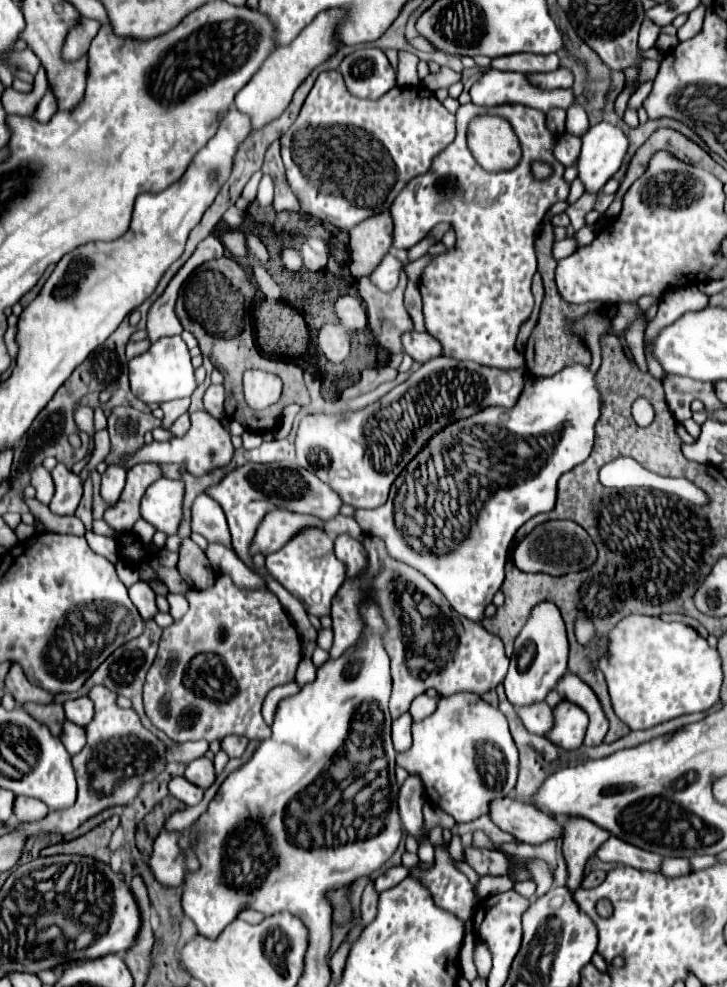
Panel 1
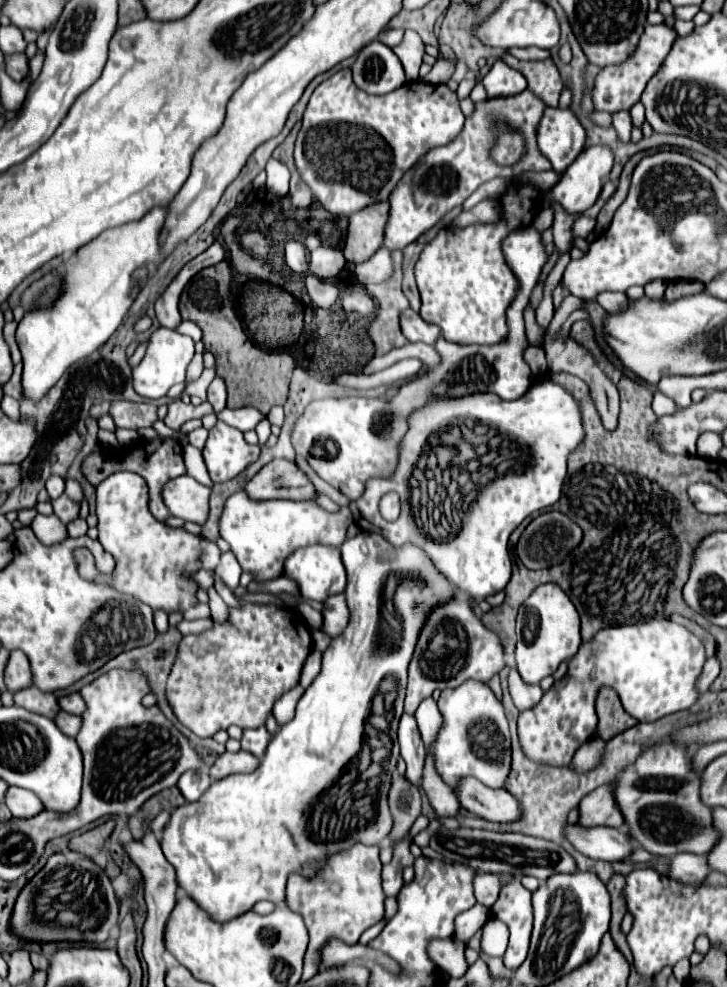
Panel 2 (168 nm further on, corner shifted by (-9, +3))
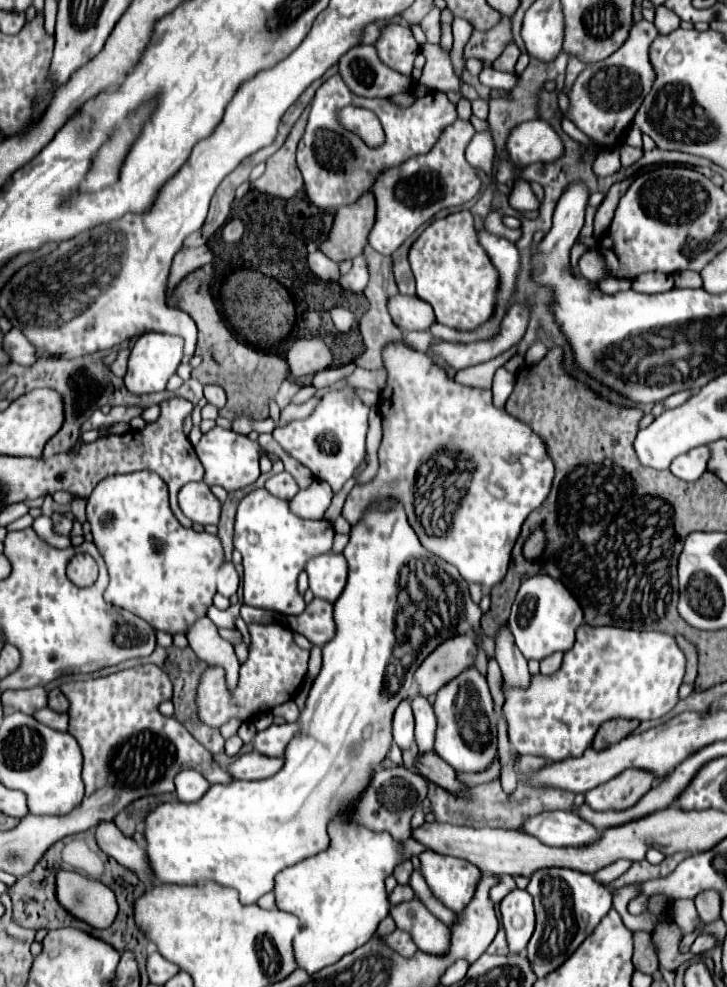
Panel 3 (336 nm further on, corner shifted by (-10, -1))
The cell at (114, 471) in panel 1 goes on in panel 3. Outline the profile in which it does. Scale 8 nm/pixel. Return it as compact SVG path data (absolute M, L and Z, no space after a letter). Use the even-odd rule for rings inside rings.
M135 471L103 479L87 499L87 521L91 521L93 543L109 569L111 581L105 589L105 599L111 605L119 605L145 621L151 621L153 629L161 629L171 635L185 633L195 619L207 613L215 595L217 567L223 563L221 541L217 535L185 529L175 519L169 509L167 485L159 475L151 471Z

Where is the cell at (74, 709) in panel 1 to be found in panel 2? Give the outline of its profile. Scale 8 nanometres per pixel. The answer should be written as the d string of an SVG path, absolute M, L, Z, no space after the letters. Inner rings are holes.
M70 693L70 695L60 697L58 705L60 705L62 711L72 713L72 715L80 715L82 709L86 709L86 705L84 705L84 701L82 701L82 697L78 693Z

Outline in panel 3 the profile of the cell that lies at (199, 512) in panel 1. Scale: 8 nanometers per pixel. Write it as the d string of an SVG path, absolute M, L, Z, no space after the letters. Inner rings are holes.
M265 489L245 495L237 507L233 547L243 555L243 591L245 605L277 611L283 615L299 615L305 609L303 597L297 593L297 577L307 559L329 553L335 539L331 521L309 521L295 515L287 501L273 497Z

